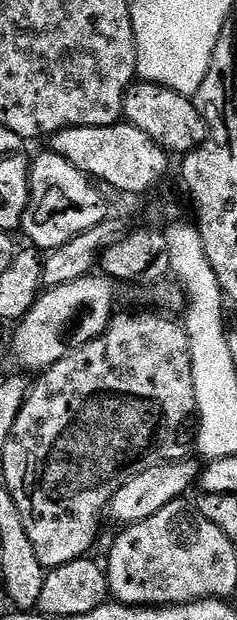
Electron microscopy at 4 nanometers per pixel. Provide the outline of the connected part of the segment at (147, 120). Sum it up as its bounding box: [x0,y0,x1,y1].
[122,81,209,157]

